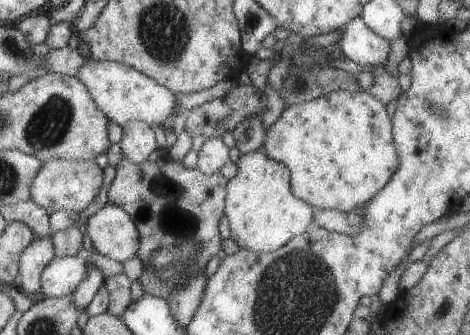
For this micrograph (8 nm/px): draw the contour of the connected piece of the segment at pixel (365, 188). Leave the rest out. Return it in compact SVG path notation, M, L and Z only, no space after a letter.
M334 89L311 101L283 109L265 132L262 150L272 160L281 162L288 168L290 190L297 199L307 202L316 210L336 209L348 212L364 206L397 169L399 158L392 140L391 126L391 116L386 113L385 104L375 96L366 91Z

